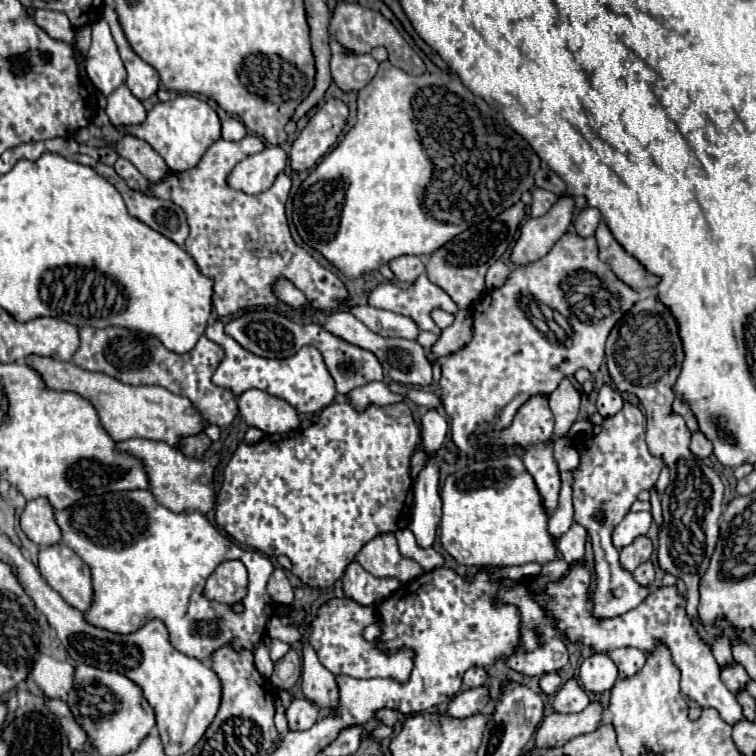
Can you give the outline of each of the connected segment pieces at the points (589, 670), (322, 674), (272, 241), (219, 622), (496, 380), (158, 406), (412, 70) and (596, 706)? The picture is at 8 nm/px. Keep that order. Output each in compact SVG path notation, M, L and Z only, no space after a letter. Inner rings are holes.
M594 653L580 665L580 681L590 693L602 693L612 689L616 679L618 667L606 653Z
M304 641L304 665L302 665L302 691L304 695L324 709L338 709L338 685L336 675L332 675L320 661L316 651Z
M246 135L242 141L218 139L208 147L194 169L180 175L170 173L156 185L150 185L130 161L116 161L114 169L128 183L130 189L150 189L154 197L170 199L172 203L182 207L190 227L190 237L186 239L184 249L196 261L200 273L214 281L212 305L220 317L254 305L288 311L284 303L276 303L276 297L270 291L272 287L268 287L268 283L272 283L276 275L284 275L296 287L300 287L304 295L308 295L312 313L332 311L338 307L338 301L348 297L348 291L332 271L320 267L310 253L306 253L292 241L284 215L284 203L291 189L290 177L278 175L274 185L258 195L232 191L228 187L226 177L232 167L262 149L264 141L256 135Z
M134 489L134 491L114 491L96 497L84 497L74 505L54 513L58 527L62 529L62 541L90 567L92 571L92 605L84 613L84 619L100 629L128 635L146 625L152 619L164 621L170 643L184 655L196 657L200 661L212 655L212 647L220 647L220 643L236 643L236 647L256 649L260 639L266 633L266 621L274 615L276 603L266 591L266 583L274 571L270 559L254 549L238 547L230 537L222 535L202 513L184 511L172 513L170 509L156 503L150 491ZM224 559L240 559L248 569L248 595L244 597L244 613L234 613L230 605L222 605L210 599L204 599L202 589L208 575L224 561Z
M574 231L564 233L562 239L542 259L528 263L524 267L516 267L500 289L488 291L486 297L472 309L472 319L474 319L472 341L456 353L438 357L438 363L442 367L442 379L440 379L442 403L446 415L450 417L452 439L460 449L460 453L466 457L474 457L478 451L476 435L508 427L508 423L512 421L512 417L516 415L518 407L524 401L528 401L532 395L550 395L558 387L562 377L572 377L582 367L588 369L590 373L596 373L604 361L604 343L610 329L626 315L626 311L638 299L640 293L620 283L620 279L612 275L612 269L598 259L596 239L580 237ZM530 303L544 303L550 309L562 313L572 325L572 335L566 337L562 343L550 341L528 319L526 311Z
M30 355L28 363L32 369L36 369L40 373L40 377L44 379L48 389L74 391L74 393L82 395L84 399L88 399L94 405L94 409L98 411L98 417L100 417L104 429L108 431L108 435L114 441L142 437L142 439L164 441L164 443L176 447L182 437L202 431L204 419L196 411L196 407L190 403L190 399L182 397L182 395L174 395L164 387L124 385L110 375L92 373L92 371L76 367L74 363L56 361L52 357Z
M340 1L332 13L332 21L330 21L330 37L334 37L344 49L352 51L352 53L370 53L374 47L382 45L388 49L390 55L390 63L400 67L402 71L406 71L408 75L416 77L422 75L426 71L424 61L414 53L414 49L404 41L404 37L398 33L398 29L380 13L380 11L372 11L366 9L358 3L348 3L348 1Z
M592 701L580 713L550 713L536 731L536 747L562 747L568 739L596 731L602 725L602 703Z

